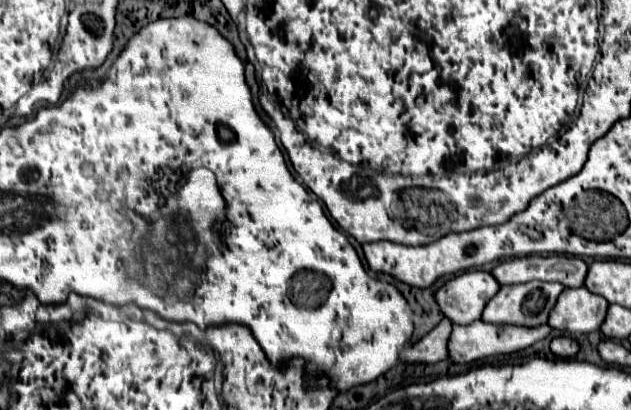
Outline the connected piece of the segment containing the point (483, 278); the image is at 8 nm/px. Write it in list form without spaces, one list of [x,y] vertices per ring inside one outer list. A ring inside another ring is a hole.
[[[466,271],[446,281],[436,291],[436,303],[444,317],[456,325],[478,321],[484,305],[500,289],[498,281],[486,271]]]

